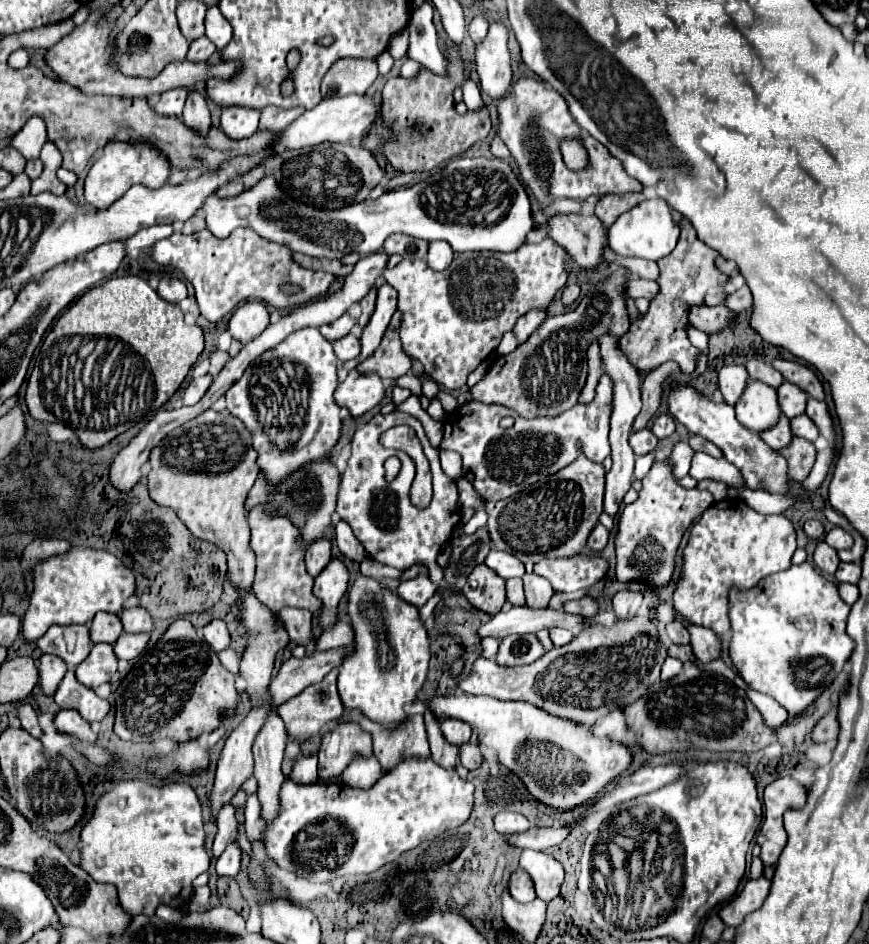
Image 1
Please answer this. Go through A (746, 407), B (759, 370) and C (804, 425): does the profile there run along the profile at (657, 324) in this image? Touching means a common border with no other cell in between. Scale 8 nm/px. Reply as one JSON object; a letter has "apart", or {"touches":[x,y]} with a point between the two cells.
{"A":"apart","B":"apart","C":"apart"}

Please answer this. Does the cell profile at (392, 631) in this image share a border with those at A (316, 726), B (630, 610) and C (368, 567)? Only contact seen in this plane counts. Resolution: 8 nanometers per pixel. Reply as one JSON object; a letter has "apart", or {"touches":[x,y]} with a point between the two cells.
{"A":{"touches":[338,692]},"B":"apart","C":{"touches":[369,577]}}

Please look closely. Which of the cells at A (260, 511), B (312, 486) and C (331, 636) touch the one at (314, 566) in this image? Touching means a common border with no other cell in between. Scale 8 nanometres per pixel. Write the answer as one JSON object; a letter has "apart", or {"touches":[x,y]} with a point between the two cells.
{"A":{"touches":[305,563]},"B":{"touches":[316,539]},"C":"apart"}

